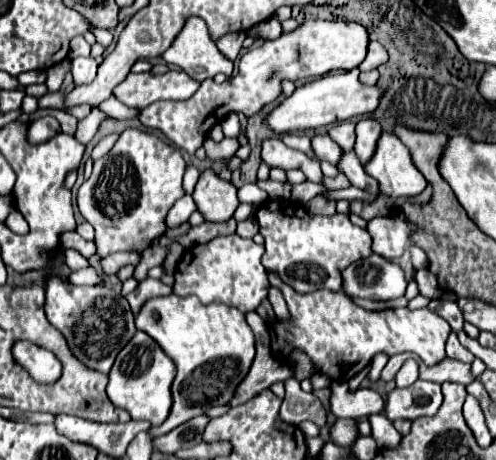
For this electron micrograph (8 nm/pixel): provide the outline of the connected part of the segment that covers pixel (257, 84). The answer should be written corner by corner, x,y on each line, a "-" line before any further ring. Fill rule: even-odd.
306,21
292,33
282,33
274,41
264,41
260,47
250,49
240,59
240,71
230,83
216,83
206,79
200,89
184,101
158,101
140,111
140,123
162,131
172,143
190,155
202,145
208,131
220,123
228,113
242,111
246,117
258,113
266,103
274,101
282,87
282,79
318,77
334,69
350,71
358,67
368,53
368,31
360,23
350,21

